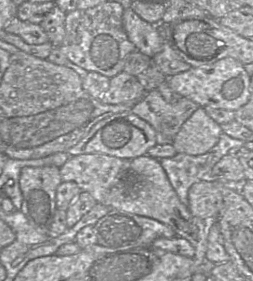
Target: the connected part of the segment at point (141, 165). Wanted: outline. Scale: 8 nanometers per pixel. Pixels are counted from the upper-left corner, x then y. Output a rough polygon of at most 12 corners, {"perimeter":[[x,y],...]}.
{"perimeter":[[159,160],[130,162],[115,210],[170,226],[206,262],[211,221],[181,203]]}

